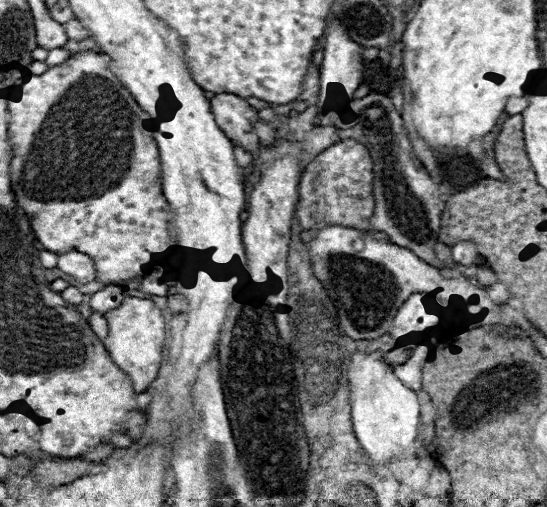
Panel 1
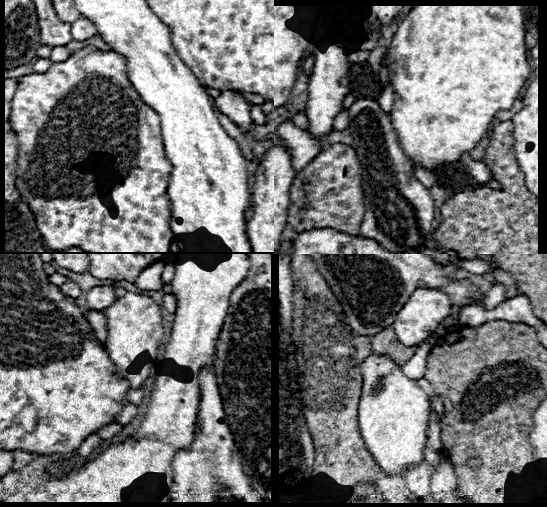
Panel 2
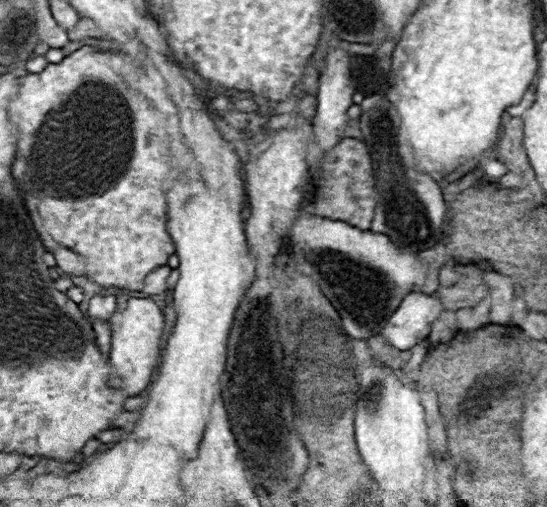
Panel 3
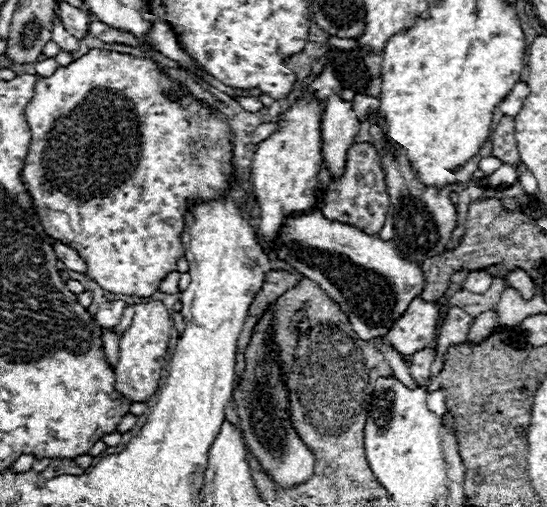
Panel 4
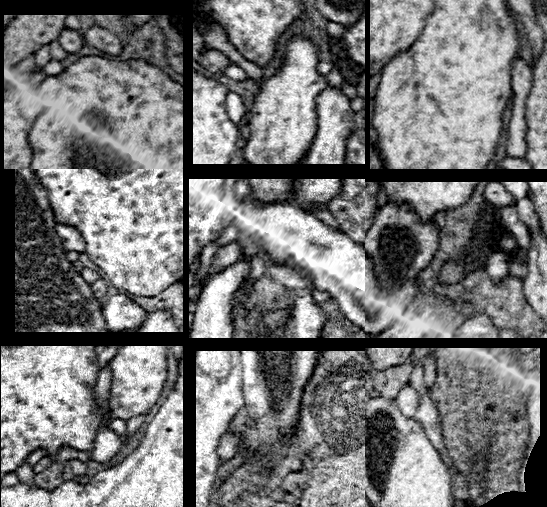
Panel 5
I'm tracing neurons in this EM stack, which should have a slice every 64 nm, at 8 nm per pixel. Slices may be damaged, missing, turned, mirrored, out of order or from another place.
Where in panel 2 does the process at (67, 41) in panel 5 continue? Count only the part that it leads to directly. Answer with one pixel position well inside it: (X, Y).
(64, 6)

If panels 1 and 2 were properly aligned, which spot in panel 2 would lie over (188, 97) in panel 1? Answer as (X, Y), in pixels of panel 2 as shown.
(192, 95)

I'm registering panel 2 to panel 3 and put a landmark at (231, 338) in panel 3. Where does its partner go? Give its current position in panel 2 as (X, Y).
(228, 333)

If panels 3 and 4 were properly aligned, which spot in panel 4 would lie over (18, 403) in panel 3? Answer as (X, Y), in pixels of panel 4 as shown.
(27, 407)

